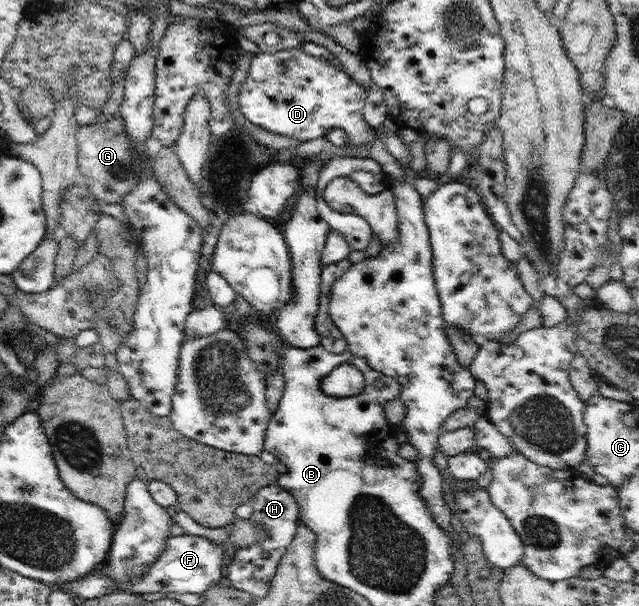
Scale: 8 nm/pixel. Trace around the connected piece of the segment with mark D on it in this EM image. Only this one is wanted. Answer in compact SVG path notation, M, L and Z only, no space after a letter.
M300 47L253 55L238 99L246 119L278 135L307 141L325 136L332 129L343 129L348 132L346 147L356 148L354 156L364 157L364 144L377 137L362 115L367 91L330 61L309 55Z

